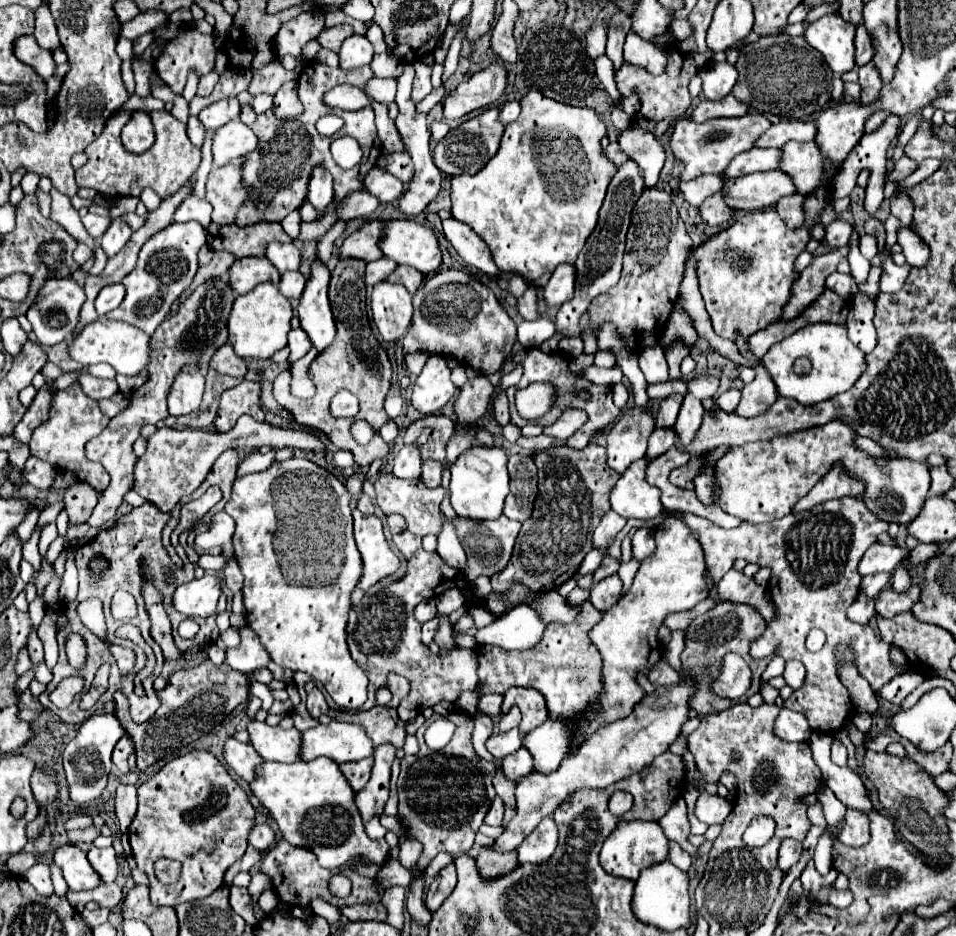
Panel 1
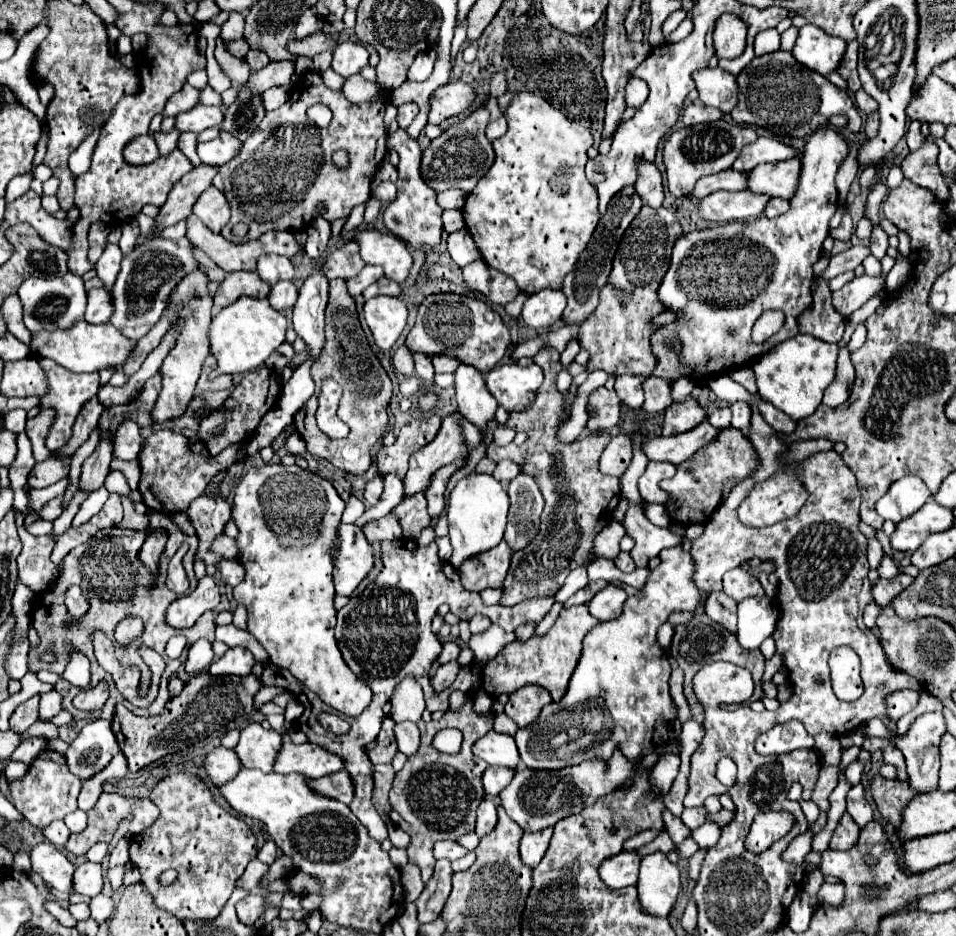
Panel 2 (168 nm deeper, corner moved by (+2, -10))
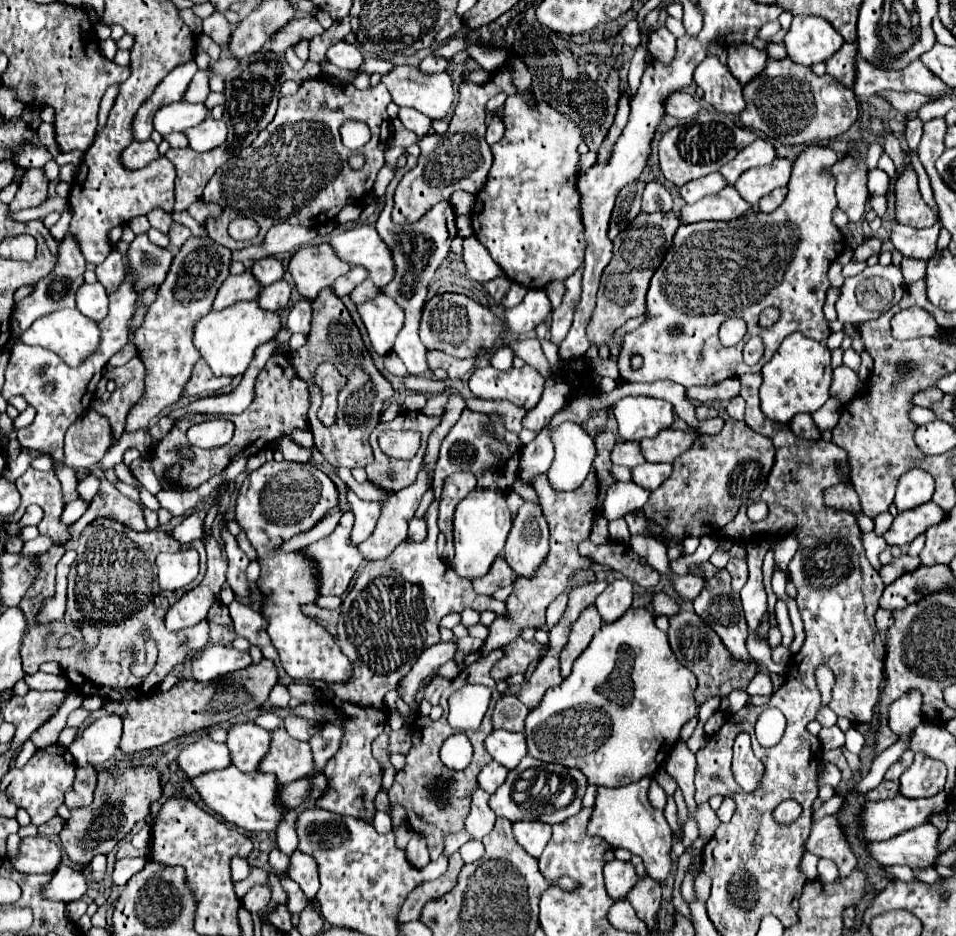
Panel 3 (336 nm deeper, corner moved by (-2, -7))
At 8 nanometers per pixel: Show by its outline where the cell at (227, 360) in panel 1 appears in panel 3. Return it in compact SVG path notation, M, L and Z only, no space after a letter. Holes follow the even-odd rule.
M199 359L193 369L193 377L189 379L189 383L185 387L185 395L201 395L201 393L219 391L219 389L227 387L231 381L233 381L233 377L215 377L209 371L209 365L205 363L205 359Z

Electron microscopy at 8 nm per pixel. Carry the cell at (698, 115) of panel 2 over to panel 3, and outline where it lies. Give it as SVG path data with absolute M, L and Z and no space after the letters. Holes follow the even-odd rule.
M679 91L679 93L673 93L665 101L665 111L667 115L677 117L677 119L693 119L701 111L701 103L695 101L693 95Z

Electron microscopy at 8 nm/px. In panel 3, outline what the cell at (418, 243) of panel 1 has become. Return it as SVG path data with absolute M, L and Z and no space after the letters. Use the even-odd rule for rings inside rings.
M359 225L345 233L331 237L331 247L349 265L363 265L369 269L369 279L377 287L385 287L393 279L393 257L375 227Z

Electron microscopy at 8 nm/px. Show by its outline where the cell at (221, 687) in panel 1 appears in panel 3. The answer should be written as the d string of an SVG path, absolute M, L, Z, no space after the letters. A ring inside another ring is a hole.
M263 659L259 665L249 665L247 669L233 671L231 675L225 675L211 683L181 679L167 693L155 691L135 701L123 701L127 713L123 717L123 737L119 749L125 755L135 755L139 751L161 747L173 739L195 733L199 729L225 723L241 713L255 711L265 705L275 683L277 683L277 669L271 661Z

